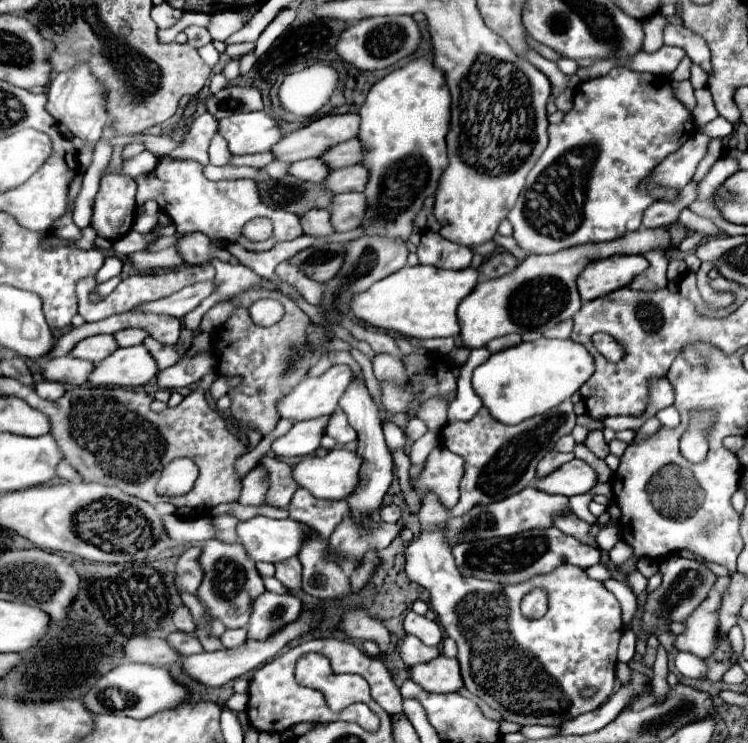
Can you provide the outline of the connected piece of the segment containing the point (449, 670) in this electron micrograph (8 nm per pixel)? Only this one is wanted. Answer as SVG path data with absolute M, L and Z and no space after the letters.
M443 654L431 660L431 664L411 666L411 680L427 688L427 692L447 694L447 692L459 692L463 688L459 662Z

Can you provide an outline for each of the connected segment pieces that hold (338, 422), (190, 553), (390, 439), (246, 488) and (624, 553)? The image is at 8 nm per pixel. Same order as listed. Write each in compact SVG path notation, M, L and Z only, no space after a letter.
M337 410L335 414L331 414L329 424L327 424L327 434L331 438L335 438L339 444L349 444L357 438L357 432L349 426L347 416L343 410Z
M197 546L197 548L189 548L179 560L177 560L177 576L175 576L175 582L177 582L177 588L179 590L187 590L187 592L197 592L201 580L203 580L203 568L199 564L199 558L201 558L201 552L203 548Z
M385 422L383 424L383 432L385 432L385 442L387 442L387 446L391 448L391 450L395 450L395 448L403 448L405 446L405 434L403 434L403 430L399 428L399 426L395 426L395 424L391 424L391 422Z
M257 464L245 478L243 478L243 488L239 496L239 504L243 506L263 506L267 504L267 490L269 490L269 478L267 470Z
M620 540L610 551L609 556L611 561L619 566L623 562L627 561L632 554L632 548L623 540Z

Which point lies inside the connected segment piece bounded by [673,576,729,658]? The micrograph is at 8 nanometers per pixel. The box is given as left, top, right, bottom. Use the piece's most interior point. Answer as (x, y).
(700, 634)

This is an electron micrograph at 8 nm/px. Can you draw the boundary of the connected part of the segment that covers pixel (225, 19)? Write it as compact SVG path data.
M227 10L227 12L217 12L211 14L211 20L207 24L207 32L211 34L211 40L227 40L233 32L237 32L249 18L239 14L237 10Z

